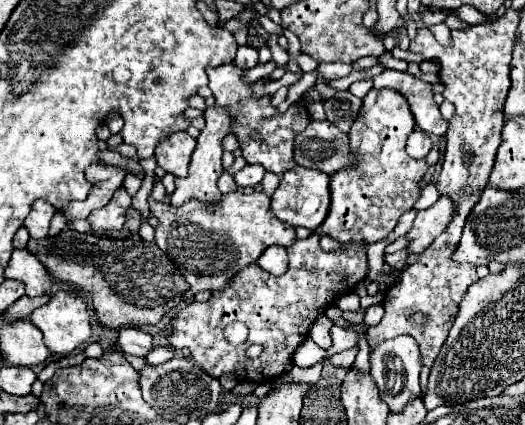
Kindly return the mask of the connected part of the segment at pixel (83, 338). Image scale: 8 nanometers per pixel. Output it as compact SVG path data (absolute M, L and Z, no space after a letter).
M58 291L56 295L52 295L52 299L46 305L38 307L30 315L30 321L42 331L46 347L56 355L74 353L78 347L88 343L88 339L92 335L92 331L90 331L90 315L88 315L86 303L76 293L70 293L70 291Z

